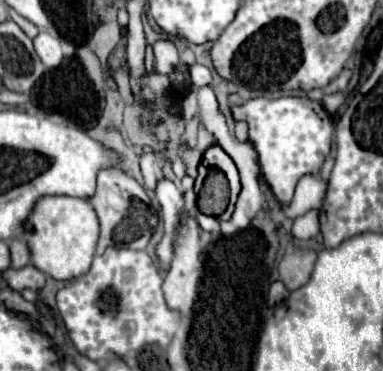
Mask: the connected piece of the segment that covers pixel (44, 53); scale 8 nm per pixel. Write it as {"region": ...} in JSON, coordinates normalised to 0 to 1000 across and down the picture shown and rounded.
{"region":[[[107,86],[91,108],[86,108],[86,124],[102,146],[102,156],[112,162],[112,173],[123,183],[149,183],[164,162],[164,140],[159,140],[159,119],[154,108],[144,108],[138,97],[128,97],[123,86]]]}

